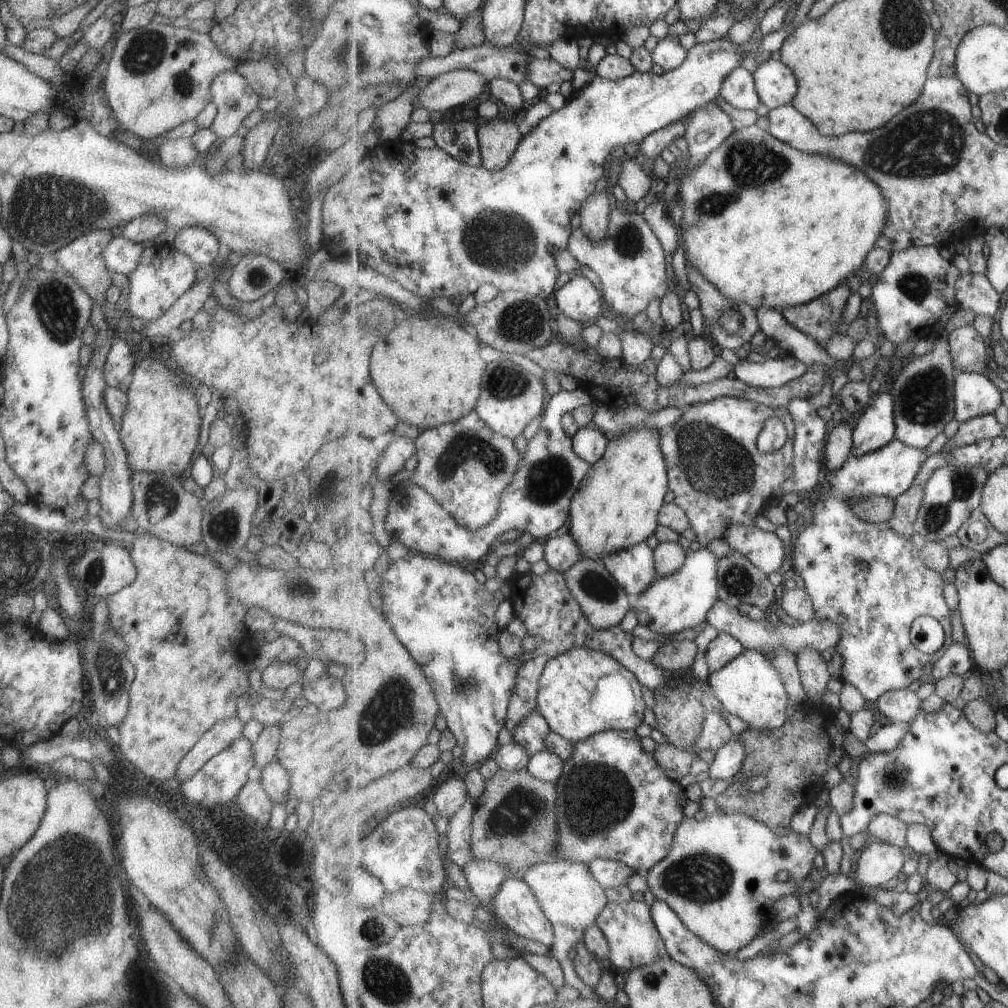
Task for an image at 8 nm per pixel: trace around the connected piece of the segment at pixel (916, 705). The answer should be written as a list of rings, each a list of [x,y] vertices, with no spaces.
[[[900,689],[884,694],[879,708],[894,723],[914,722],[922,711],[922,698],[914,690]]]

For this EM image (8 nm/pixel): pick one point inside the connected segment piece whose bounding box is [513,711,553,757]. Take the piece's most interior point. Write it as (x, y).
(532, 733)

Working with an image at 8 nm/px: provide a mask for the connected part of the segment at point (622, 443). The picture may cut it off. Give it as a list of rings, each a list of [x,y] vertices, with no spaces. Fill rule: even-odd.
[[[653,427],[643,428],[641,431],[625,432],[610,441],[604,458],[593,465],[588,477],[582,483],[577,496],[573,498],[571,510],[570,534],[581,546],[586,558],[597,556],[596,560],[604,560],[614,553],[632,548],[648,540],[657,533],[661,525],[661,510],[666,504],[666,496],[671,490],[669,485],[669,464],[662,450],[663,432]]]

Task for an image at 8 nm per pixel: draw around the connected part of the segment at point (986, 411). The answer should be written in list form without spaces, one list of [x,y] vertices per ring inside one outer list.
[[[958,373],[957,419],[961,423],[976,417],[995,414],[1004,403],[1004,393],[987,374]]]

